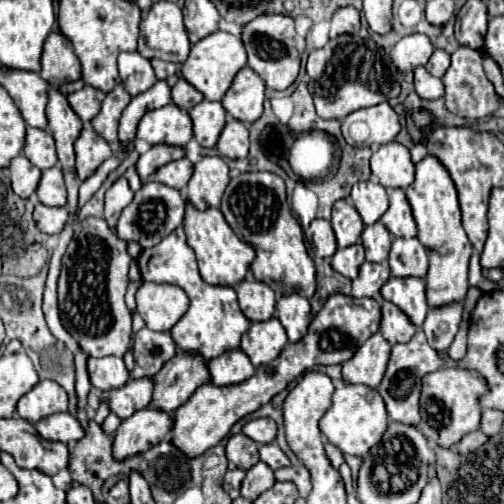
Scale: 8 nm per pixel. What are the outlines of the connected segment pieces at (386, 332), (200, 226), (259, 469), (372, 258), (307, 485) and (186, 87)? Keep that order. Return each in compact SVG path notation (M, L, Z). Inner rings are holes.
M382 302L382 322L380 334L394 346L400 342L408 342L416 332L416 326L408 320L408 316L394 306L392 302Z
M186 202L186 216L184 216L184 232L186 232L186 242L188 246L196 252L198 258L198 268L202 278L208 284L220 284L220 286L236 286L240 284L248 268L254 260L254 248L246 242L242 242L228 222L224 220L220 208L210 208L210 210L198 210L196 206L190 206Z
M258 462L256 466L252 466L246 472L246 478L242 480L240 494L248 500L256 500L264 490L272 488L274 484L276 484L276 480L274 480L274 472L270 470L270 466L266 466L264 462Z
M380 220L376 224L364 228L362 244L366 248L366 260L368 262L384 262L384 260L388 260L392 240L390 240L390 232L386 230L386 226Z
M304 464L288 466L288 468L280 468L280 470L276 472L276 480L278 480L278 482L286 482L286 480L294 482L294 484L298 486L298 490L300 490L300 496L304 496L304 498L306 498L306 496L310 494L310 490L312 490L310 472L306 470Z
M180 78L176 82L176 86L172 88L172 102L182 110L190 110L192 106L196 106L202 100L204 100L202 92L198 92L194 86L190 86L184 78Z

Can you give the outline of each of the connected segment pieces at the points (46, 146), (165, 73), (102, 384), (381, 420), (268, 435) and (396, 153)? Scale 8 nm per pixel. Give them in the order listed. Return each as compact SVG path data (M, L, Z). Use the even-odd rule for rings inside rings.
M28 128L26 130L24 154L40 170L48 170L58 162L56 148L54 148L54 138L52 138L52 134L48 130Z
M152 58L150 62L152 62L152 68L154 68L154 72L156 72L156 78L160 78L160 80L166 80L166 78L174 76L176 70L178 70L176 64L164 62L164 60L160 60L160 58Z
M106 356L106 358L88 358L88 374L90 382L96 390L108 392L112 388L120 388L128 382L130 372L124 366L122 358Z
M344 384L332 396L330 410L320 418L320 432L334 444L340 452L352 456L364 456L372 446L376 446L388 426L386 406L376 390L362 384Z
M256 418L244 426L244 434L258 444L270 444L276 438L276 422L272 418Z
M400 142L382 144L370 158L372 174L386 188L406 188L414 182L410 150Z

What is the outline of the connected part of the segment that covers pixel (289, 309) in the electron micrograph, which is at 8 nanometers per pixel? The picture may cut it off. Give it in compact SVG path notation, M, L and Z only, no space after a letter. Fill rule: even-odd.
M288 294L278 298L276 302L276 318L282 322L288 340L290 342L298 342L310 324L310 302L308 298L300 296L300 294Z

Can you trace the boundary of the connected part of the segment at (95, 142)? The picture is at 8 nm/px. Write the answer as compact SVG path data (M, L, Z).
M90 124L84 126L82 134L78 136L76 144L76 172L78 172L78 180L84 182L88 176L92 176L96 172L96 168L112 156L110 144L98 136Z

